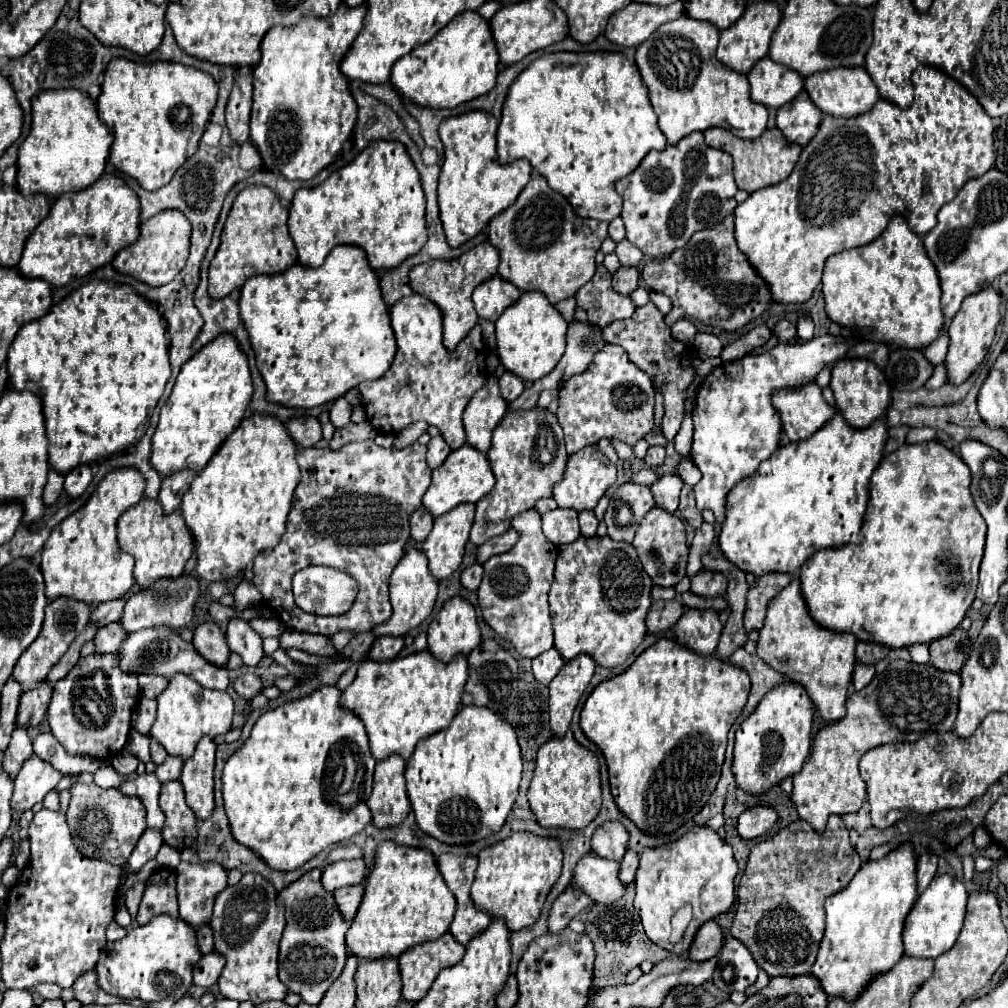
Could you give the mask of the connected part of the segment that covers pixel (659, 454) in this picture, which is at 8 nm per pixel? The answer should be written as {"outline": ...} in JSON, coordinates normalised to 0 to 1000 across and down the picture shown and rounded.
{"outline":[[[645,442],[639,458],[641,458],[641,462],[649,464],[649,462],[653,462],[653,460],[659,458],[659,452],[661,452],[661,450],[659,450],[659,442]]]}

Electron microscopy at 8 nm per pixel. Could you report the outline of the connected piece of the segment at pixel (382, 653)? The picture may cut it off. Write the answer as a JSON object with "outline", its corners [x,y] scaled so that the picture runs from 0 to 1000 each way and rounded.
{"outline":[[[379,631],[371,637],[367,651],[371,655],[387,655],[401,643],[401,635],[397,631]]]}

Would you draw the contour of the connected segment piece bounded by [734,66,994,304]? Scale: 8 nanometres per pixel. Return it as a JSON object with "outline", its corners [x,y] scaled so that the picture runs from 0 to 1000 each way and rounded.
{"outline":[[[927,65],[911,67],[911,75],[913,75],[911,79],[915,81],[917,89],[909,91],[907,103],[903,107],[899,107],[899,109],[895,109],[895,107],[887,105],[885,101],[873,97],[863,111],[857,111],[857,113],[847,115],[847,117],[817,115],[817,119],[812,125],[810,135],[796,147],[794,159],[790,161],[790,165],[784,171],[784,175],[780,179],[768,183],[768,185],[762,185],[762,187],[756,187],[752,190],[746,190],[742,194],[742,198],[738,198],[738,200],[734,200],[730,204],[730,208],[728,208],[728,214],[730,214],[730,240],[732,240],[734,248],[742,254],[742,258],[748,260],[748,266],[752,266],[752,272],[764,282],[770,300],[778,300],[778,302],[800,300],[806,294],[808,286],[813,282],[813,274],[815,274],[819,256],[825,254],[825,252],[831,252],[835,248],[851,246],[851,244],[857,244],[857,242],[863,242],[865,238],[869,238],[877,230],[877,226],[881,224],[881,218],[883,218],[885,212],[899,214],[903,228],[907,228],[909,232],[923,230],[923,226],[927,226],[927,222],[929,222],[931,208],[938,200],[946,198],[950,188],[962,177],[970,177],[970,175],[974,175],[976,171],[980,171],[986,165],[986,123],[984,123],[984,117],[978,113],[978,109],[970,103],[970,99],[954,83],[950,83],[946,77],[938,75],[938,71],[935,71],[935,69],[927,67]]]}

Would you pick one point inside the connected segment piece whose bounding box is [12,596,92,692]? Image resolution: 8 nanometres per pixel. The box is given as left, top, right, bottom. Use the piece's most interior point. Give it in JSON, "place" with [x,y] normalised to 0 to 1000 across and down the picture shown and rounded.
{"place":[64,613]}

